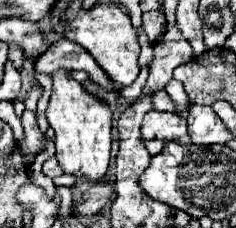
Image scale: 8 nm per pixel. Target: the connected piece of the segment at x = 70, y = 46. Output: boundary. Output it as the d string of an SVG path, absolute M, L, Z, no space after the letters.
M59 39L53 47L49 47L47 53L43 53L33 63L33 69L35 69L35 73L45 73L45 75L49 75L57 69L69 69L69 71L83 69L101 87L115 89L115 91L121 89L121 85L117 85L81 45L77 45L73 41L67 41L67 39Z

